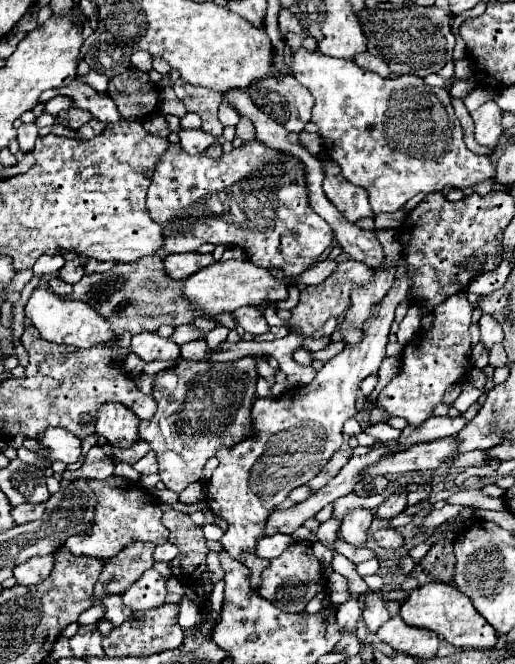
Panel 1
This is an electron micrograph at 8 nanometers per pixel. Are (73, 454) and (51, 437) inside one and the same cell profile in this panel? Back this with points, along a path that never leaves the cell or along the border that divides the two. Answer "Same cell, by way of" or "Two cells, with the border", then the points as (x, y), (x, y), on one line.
Same cell, by way of (63, 445)

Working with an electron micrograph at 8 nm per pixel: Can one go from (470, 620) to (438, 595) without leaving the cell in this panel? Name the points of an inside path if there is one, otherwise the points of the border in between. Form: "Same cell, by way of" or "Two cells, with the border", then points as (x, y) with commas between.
Same cell, by way of (451, 610)

